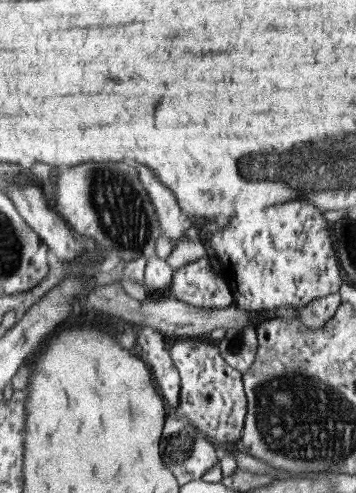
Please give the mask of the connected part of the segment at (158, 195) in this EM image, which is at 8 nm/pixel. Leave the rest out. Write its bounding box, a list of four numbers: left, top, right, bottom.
[138,165,192,245]

